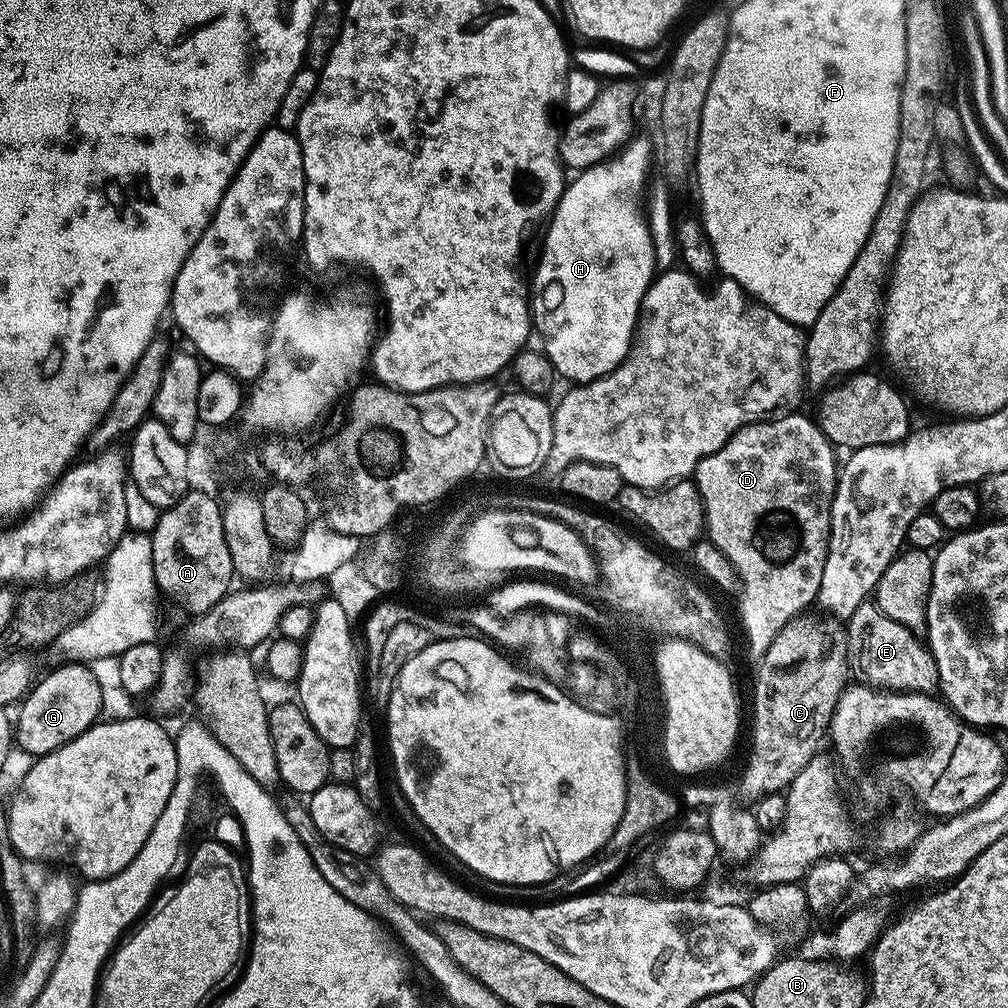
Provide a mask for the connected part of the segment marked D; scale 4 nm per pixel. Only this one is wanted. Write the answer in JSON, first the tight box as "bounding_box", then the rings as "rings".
{"bounding_box":[694,414,838,658],"rings":[[[796,414],[780,415],[775,418],[765,418],[759,424],[747,424],[746,427],[739,428],[717,452],[702,458],[694,473],[694,483],[704,503],[704,526],[707,539],[727,558],[733,572],[736,573],[737,581],[739,581],[738,593],[740,592],[740,601],[736,604],[737,610],[740,611],[740,628],[744,631],[745,638],[748,639],[749,650],[756,658],[763,656],[770,644],[774,642],[775,636],[788,623],[797,619],[803,608],[813,607],[816,604],[818,586],[822,586],[822,566],[826,562],[828,553],[828,539],[832,529],[832,499],[836,493],[838,475],[838,460],[836,464],[836,456],[832,453],[834,445],[831,440],[826,438],[819,423],[813,417],[811,420],[808,416],[792,416]]]}

